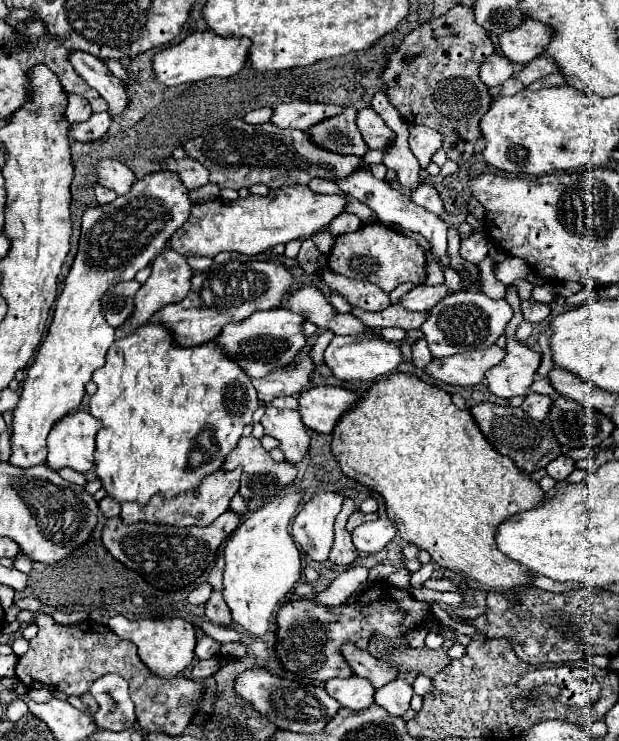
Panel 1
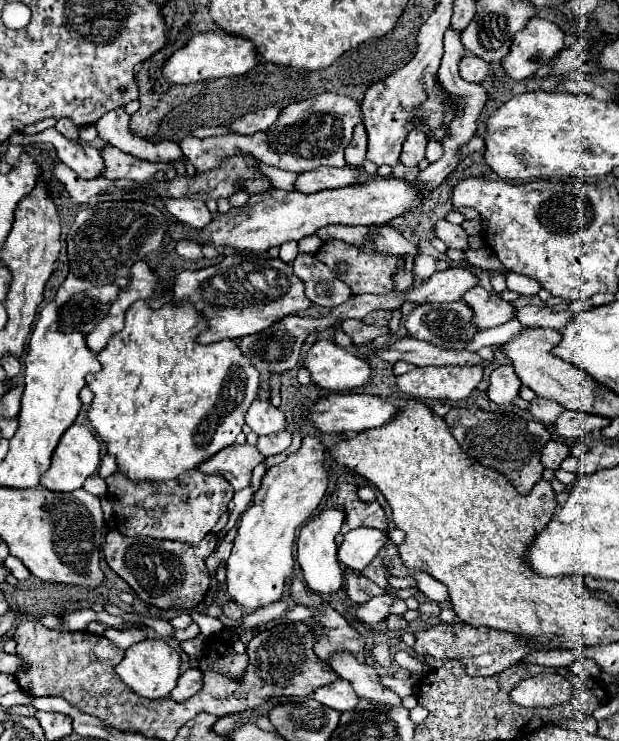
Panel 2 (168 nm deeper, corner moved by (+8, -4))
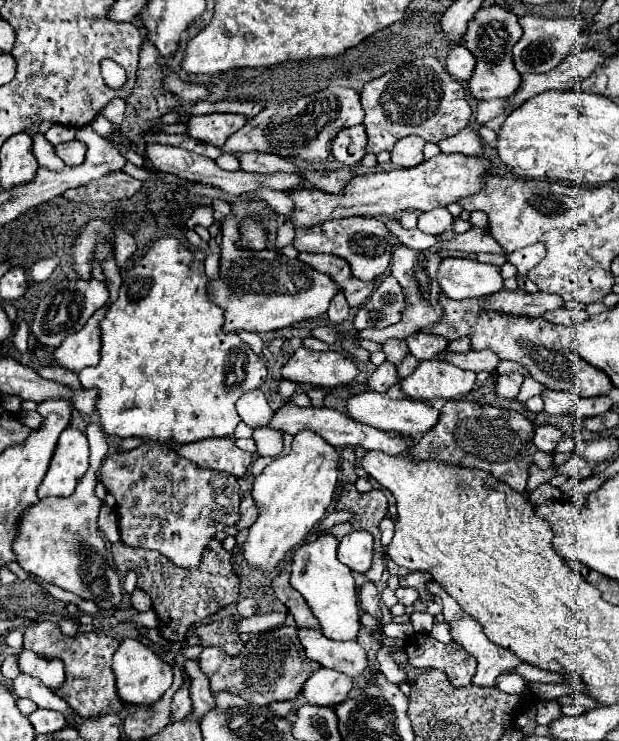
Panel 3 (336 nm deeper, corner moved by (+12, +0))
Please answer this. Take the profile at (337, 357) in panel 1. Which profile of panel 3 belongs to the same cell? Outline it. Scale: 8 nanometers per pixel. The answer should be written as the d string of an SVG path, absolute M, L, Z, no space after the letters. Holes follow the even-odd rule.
M300 347L282 367L284 379L318 385L318 387L342 387L354 381L358 375L356 363L338 351L312 351Z

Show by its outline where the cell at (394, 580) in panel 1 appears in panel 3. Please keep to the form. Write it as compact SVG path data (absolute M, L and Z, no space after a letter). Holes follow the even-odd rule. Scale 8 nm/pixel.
M414 571L414 573L406 573L404 577L400 577L400 585L402 587L414 587L420 591L420 599L430 599L432 595L424 591L424 583L430 581L432 575L428 575L426 571Z

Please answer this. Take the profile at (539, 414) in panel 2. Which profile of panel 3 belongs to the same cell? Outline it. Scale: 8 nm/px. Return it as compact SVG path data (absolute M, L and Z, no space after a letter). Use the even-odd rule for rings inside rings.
M546 389L542 393L542 401L544 401L544 411L550 415L566 415L572 411L572 403L576 403L576 395L568 393L568 391L550 391Z

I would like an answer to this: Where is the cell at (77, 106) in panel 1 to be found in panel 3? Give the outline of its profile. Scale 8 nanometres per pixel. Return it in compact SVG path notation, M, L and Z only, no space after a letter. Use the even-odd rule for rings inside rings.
M52 125L52 127L46 131L46 139L48 139L52 145L58 145L58 143L64 143L64 141L74 139L74 133L76 133L76 129L74 129L74 127Z

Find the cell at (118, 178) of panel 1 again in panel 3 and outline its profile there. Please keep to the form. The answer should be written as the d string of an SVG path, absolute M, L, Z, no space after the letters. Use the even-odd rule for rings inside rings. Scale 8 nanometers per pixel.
M78 139L68 141L68 143L60 143L60 147L56 147L56 155L70 167L78 167L84 163L86 159L86 145Z

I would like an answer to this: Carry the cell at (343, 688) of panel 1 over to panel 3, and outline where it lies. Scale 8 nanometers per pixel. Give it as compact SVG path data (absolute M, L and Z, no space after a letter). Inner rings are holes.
M320 667L308 683L304 683L304 699L312 705L338 705L352 689L352 679L344 673Z

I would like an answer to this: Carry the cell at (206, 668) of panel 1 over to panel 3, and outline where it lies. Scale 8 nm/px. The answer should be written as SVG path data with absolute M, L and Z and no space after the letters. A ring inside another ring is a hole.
M186 677L180 685L180 689L172 697L172 713L176 721L182 721L192 709L192 699L190 699L190 677Z

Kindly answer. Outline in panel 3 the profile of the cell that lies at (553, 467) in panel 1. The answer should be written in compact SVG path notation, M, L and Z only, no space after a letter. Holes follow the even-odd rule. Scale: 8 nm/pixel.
M544 425L544 427L536 427L536 435L534 435L534 445L544 451L544 453L554 453L558 441L562 439L562 431L558 427L552 425Z

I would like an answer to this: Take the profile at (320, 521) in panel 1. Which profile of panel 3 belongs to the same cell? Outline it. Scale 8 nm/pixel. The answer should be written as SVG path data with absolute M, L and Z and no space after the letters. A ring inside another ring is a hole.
M322 533L310 543L300 545L292 555L292 585L302 593L312 613L322 625L322 635L336 641L356 641L360 631L356 585L350 569L336 557L338 539L332 533Z

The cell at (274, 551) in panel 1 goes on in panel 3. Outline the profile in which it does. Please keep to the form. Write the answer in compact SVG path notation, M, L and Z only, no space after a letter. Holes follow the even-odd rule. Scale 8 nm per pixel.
M300 431L288 455L278 457L254 479L252 499L258 507L258 519L248 529L248 537L242 543L242 559L262 571L272 573L278 563L290 553L310 529L324 517L338 483L338 453L336 449L312 431Z

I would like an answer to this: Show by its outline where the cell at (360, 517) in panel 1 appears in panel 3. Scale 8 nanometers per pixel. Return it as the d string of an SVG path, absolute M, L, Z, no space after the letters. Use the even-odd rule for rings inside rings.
M352 483L342 485L338 499L336 499L336 509L350 509L354 511L354 519L348 521L342 527L334 527L334 533L346 535L350 531L368 531L374 537L374 563L370 571L366 573L368 581L376 583L382 577L382 543L380 543L380 521L388 515L388 501L382 491L372 489L370 493L360 493Z

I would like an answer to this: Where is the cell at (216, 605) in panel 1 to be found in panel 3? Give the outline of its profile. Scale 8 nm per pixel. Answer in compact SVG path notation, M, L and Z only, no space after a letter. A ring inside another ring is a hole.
M240 599L236 603L236 609L238 609L240 617L252 617L254 613L258 613L258 603L254 599Z

